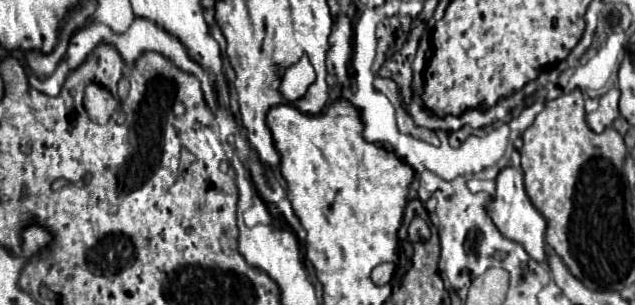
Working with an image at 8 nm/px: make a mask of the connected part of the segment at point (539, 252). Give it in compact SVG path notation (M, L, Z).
M507 166L505 170L499 172L497 176L497 192L495 192L495 200L489 204L489 216L493 218L495 226L499 228L499 232L521 244L527 254L537 260L547 264L547 244L545 244L545 230L547 230L547 220L543 218L543 214L531 204L527 192L525 192L525 184L523 184L523 174L519 174L513 166Z

